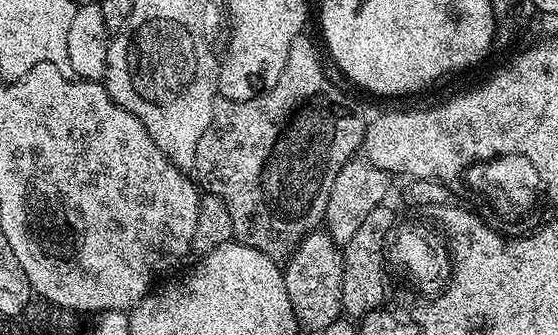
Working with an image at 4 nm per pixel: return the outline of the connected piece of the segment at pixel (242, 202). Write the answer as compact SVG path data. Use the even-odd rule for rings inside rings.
M300 35L292 42L284 74L280 74L276 86L251 100L219 99L215 103L212 122L208 122L208 130L204 130L204 138L196 146L192 169L197 183L204 188L206 184L205 191L220 198L228 208L233 239L279 262L289 260L298 243L325 221L332 182L336 182L336 174L357 153L354 151L363 147L366 138L367 121L326 77L318 48L308 36Z

